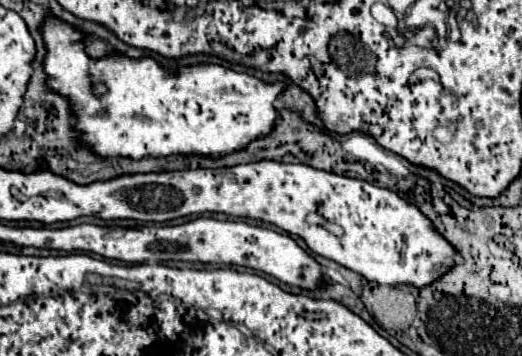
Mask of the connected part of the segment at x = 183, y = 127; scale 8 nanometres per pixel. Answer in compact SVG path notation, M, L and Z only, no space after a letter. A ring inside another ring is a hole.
M47 19L47 21L43 23L43 37L45 37L45 45L47 45L47 57L45 57L45 73L49 75L47 85L49 85L53 91L57 91L57 93L61 93L61 95L67 95L67 97L73 101L75 127L83 133L83 135L81 135L81 141L85 141L87 145L91 145L91 149L93 149L97 155L101 155L101 157L117 157L117 155L121 155L121 157L131 157L131 159L143 159L143 157L147 157L147 155L151 155L151 157L167 157L167 155L177 155L177 153L179 153L179 155L197 153L197 155L221 157L221 155L227 155L227 153L231 153L231 151L243 149L243 147L245 147L251 139L255 139L255 137L267 135L267 133L271 131L273 123L275 123L275 115L277 115L277 113L275 113L273 101L275 101L275 97L283 91L283 87L285 87L283 83L267 85L267 83L255 79L255 77L251 77L251 75L247 75L247 73L235 73L235 71L225 69L225 67L221 67L221 65L195 65L195 67L181 69L179 75L173 77L173 75L165 73L165 71L161 69L161 65L159 65L157 61L149 59L149 57L147 57L147 59L137 59L137 61L133 61L133 59L127 59L127 57L123 57L123 55L111 55L111 57L99 59L99 61L93 61L93 59L89 59L89 57L85 55L85 51L83 51L83 45L81 45L83 33L77 31L77 29L73 29L71 25L59 21L59 19ZM91 83L103 83L103 85L105 85L105 93L103 93L101 97L95 97L95 95L91 93ZM99 109L105 109L105 111L107 111L107 117L97 117L97 111L99 111Z

